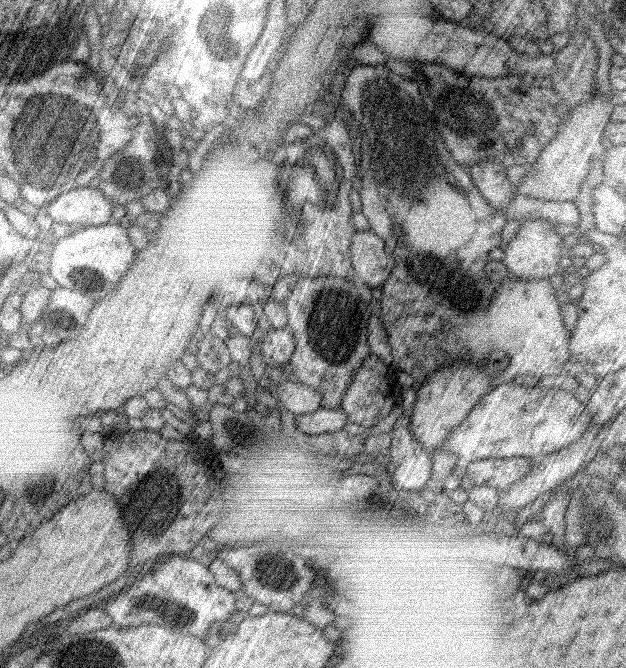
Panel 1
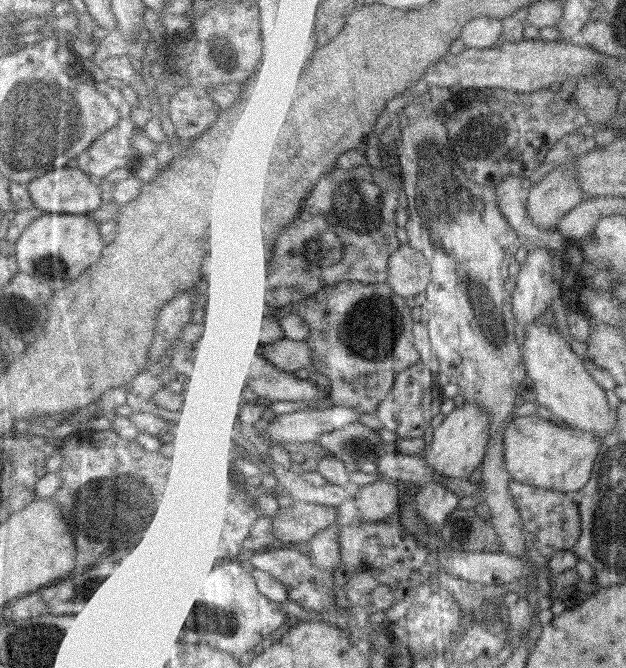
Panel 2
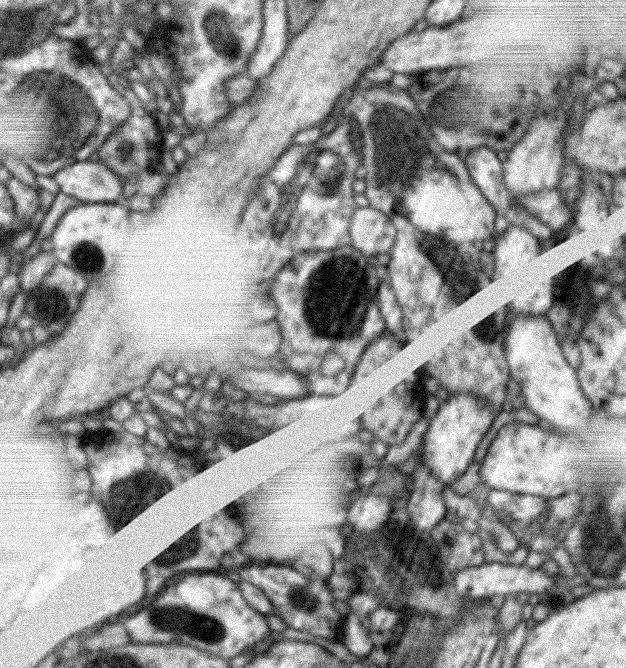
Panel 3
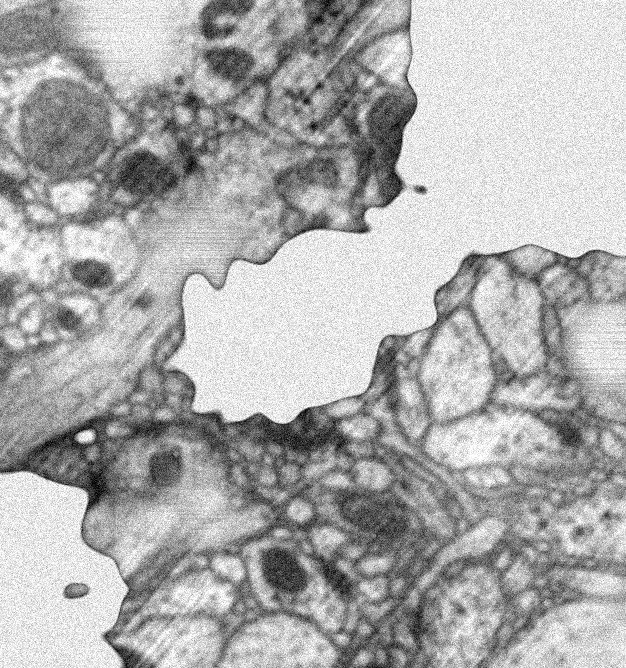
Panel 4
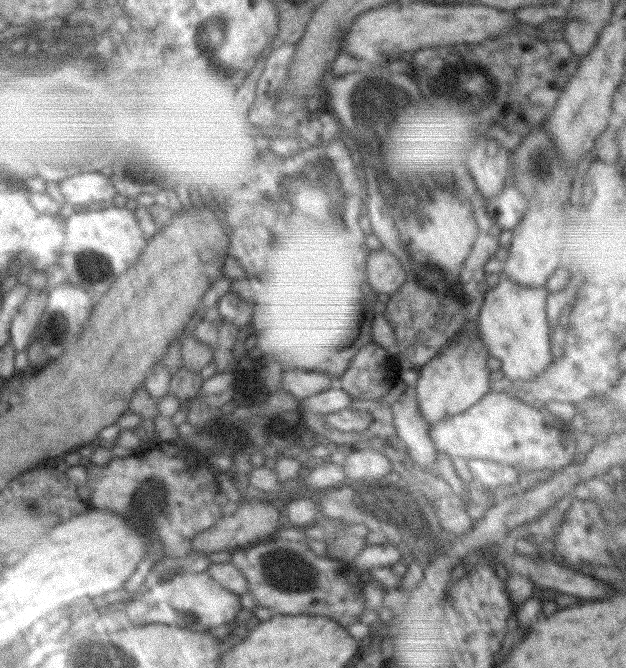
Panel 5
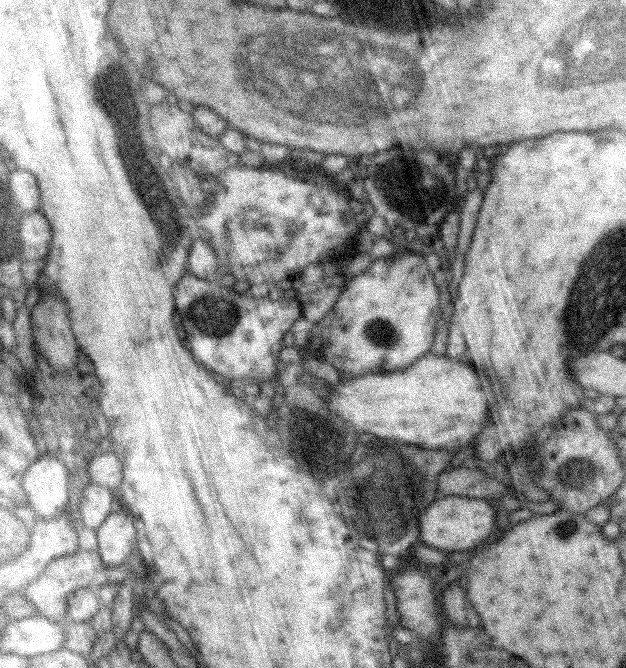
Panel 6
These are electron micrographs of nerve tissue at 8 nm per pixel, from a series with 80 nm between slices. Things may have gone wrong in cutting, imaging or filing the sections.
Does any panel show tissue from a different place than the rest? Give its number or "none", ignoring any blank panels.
6

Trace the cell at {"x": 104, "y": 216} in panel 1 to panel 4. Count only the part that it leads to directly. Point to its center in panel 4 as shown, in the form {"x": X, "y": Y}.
{"x": 68, "y": 197}

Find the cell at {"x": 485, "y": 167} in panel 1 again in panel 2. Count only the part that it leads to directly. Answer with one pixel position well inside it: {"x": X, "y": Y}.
{"x": 512, "y": 196}

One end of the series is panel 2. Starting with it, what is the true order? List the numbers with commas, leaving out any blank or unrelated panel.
2, 3, 1, 5, 4

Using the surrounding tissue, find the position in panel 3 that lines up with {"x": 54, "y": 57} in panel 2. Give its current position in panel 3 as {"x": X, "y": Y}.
{"x": 58, "y": 52}

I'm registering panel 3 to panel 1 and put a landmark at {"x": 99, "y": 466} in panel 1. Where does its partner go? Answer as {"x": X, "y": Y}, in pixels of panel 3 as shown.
{"x": 84, "y": 467}

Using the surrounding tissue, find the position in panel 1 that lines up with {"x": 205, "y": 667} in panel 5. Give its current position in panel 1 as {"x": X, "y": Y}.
{"x": 194, "y": 662}

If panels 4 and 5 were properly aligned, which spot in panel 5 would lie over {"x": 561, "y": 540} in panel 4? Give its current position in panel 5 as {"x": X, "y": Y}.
{"x": 560, "y": 542}

